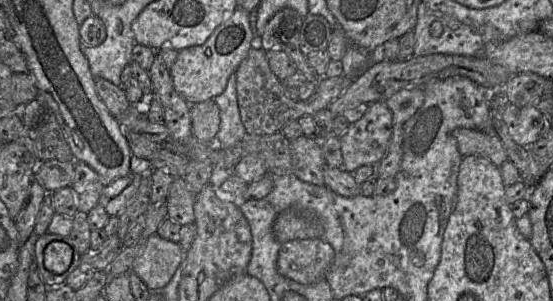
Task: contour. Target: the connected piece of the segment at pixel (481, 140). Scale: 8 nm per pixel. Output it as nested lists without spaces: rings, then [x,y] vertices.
[[[457,128],[452,132],[460,154],[478,155],[488,159],[497,167],[508,160],[507,153],[495,132],[482,132],[467,128]]]

